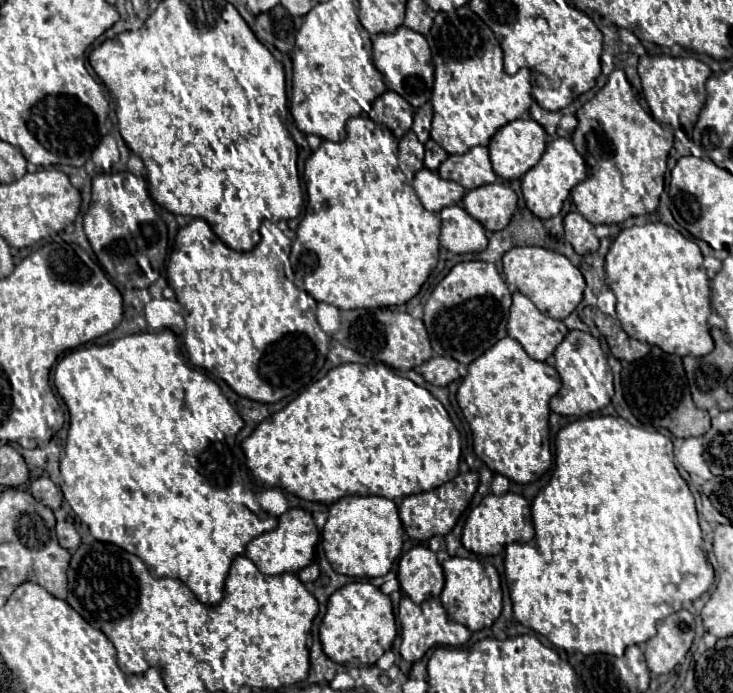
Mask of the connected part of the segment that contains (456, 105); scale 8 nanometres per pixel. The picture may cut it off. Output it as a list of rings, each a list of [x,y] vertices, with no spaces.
[[[463,5],[451,13],[437,13],[433,27],[433,63],[435,63],[435,85],[431,93],[431,105],[433,105],[433,127],[431,127],[431,139],[439,143],[447,153],[467,153],[471,147],[487,145],[493,133],[519,119],[525,117],[525,113],[531,107],[531,71],[521,69],[515,75],[507,75],[503,71],[503,51],[499,47],[499,41],[495,39],[493,31],[469,9],[469,5]]]

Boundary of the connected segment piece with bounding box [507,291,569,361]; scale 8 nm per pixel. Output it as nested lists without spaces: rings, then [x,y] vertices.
[[[515,291],[507,333],[521,343],[531,359],[545,361],[553,355],[555,347],[565,339],[569,329],[563,321],[543,315],[529,297]]]

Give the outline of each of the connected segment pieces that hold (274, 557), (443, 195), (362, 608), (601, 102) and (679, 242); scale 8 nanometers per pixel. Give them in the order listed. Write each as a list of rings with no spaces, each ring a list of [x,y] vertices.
[[[289,509],[279,517],[277,529],[255,537],[249,545],[245,555],[257,565],[257,569],[265,575],[281,575],[281,573],[297,573],[307,567],[313,559],[315,545],[319,541],[319,531],[315,527],[312,515],[303,509]]]
[[[425,167],[415,173],[413,187],[421,205],[433,213],[439,213],[443,207],[461,203],[465,195],[465,189],[461,185],[455,181],[445,181]]]
[[[353,581],[337,589],[327,603],[327,613],[319,627],[323,653],[335,663],[345,663],[351,667],[369,667],[391,649],[397,635],[395,615],[391,599],[375,585]]]
[[[615,69],[609,75],[605,87],[577,111],[577,119],[579,119],[579,125],[571,135],[571,143],[587,161],[587,179],[575,185],[571,191],[573,203],[577,205],[579,213],[593,225],[623,223],[629,217],[653,213],[659,207],[659,195],[664,191],[667,153],[673,147],[674,135],[667,130],[669,128],[655,121],[653,116],[639,105],[621,69]]]
[[[665,223],[627,227],[607,251],[605,271],[609,289],[617,297],[617,319],[629,337],[681,357],[703,357],[713,351],[707,325],[711,315],[711,289],[703,255],[695,241]]]

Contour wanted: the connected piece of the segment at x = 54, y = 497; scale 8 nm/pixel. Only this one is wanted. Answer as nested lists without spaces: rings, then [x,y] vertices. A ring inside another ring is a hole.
[[[41,475],[39,479],[31,481],[29,489],[31,489],[31,495],[33,495],[39,503],[51,507],[53,511],[61,507],[61,499],[63,499],[61,489],[59,489],[47,475]]]

